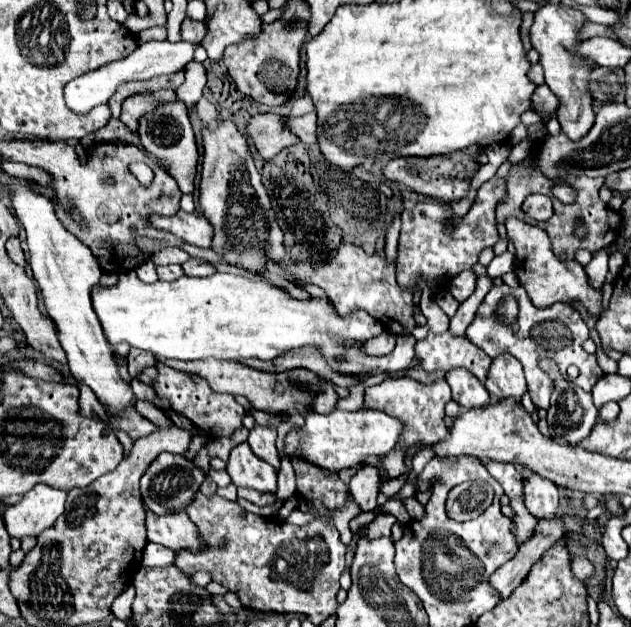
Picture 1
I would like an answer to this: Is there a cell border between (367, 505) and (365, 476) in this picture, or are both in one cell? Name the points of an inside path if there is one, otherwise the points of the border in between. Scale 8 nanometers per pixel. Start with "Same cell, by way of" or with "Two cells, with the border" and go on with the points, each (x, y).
Same cell, by way of (365, 506)

